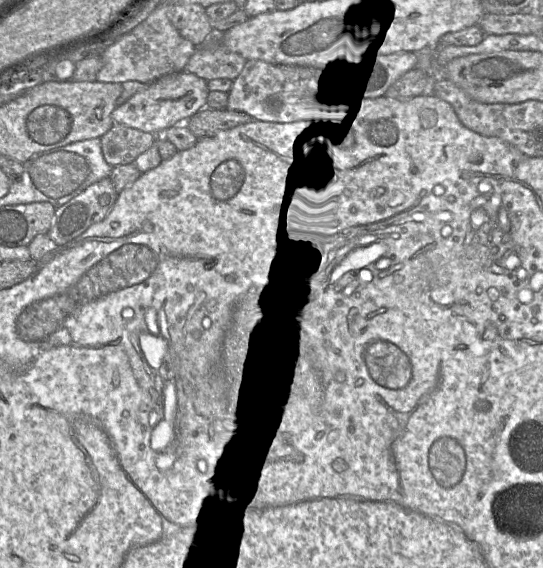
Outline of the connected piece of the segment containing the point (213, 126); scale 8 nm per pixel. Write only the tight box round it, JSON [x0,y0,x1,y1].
[185,107,254,138]

